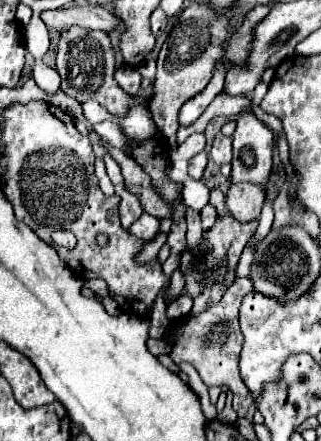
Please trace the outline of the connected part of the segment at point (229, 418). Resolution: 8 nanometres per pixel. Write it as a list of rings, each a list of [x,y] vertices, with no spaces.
[[[228,390],[225,406],[222,412],[217,416],[217,420],[229,425],[233,425],[238,418],[236,411],[233,409],[232,400],[233,393],[231,393],[231,391]]]

